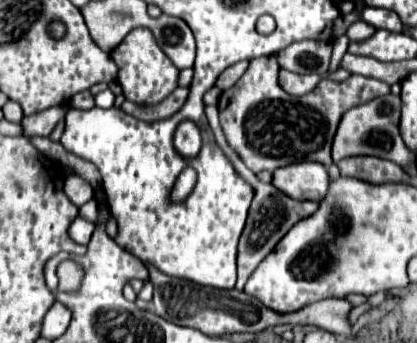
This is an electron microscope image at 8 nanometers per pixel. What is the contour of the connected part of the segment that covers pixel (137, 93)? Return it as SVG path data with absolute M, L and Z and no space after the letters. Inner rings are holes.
M138 27L130 31L124 41L112 51L112 59L118 65L118 81L122 85L124 97L138 105L160 103L178 87L178 69L164 55L150 30Z

